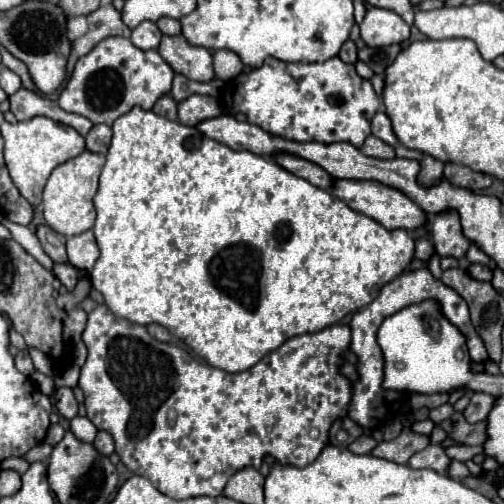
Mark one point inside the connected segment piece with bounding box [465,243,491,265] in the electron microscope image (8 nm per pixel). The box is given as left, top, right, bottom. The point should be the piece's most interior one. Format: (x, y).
(474, 255)

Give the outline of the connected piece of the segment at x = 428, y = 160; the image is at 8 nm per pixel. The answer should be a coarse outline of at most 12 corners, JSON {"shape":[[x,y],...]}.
{"shape":[[431,155],[421,161],[417,177],[425,187],[439,185],[443,163]]}

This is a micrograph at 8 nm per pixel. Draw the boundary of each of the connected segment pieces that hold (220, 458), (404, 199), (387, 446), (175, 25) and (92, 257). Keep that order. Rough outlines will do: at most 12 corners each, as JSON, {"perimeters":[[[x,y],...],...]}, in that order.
{"perimeters":[[[97,305],[79,387],[135,475],[217,497],[309,465],[347,413],[347,325],[243,373]],[[335,179],[331,193],[385,229],[417,229],[423,209],[377,181]],[[405,427],[397,439],[381,441],[373,455],[407,463],[430,438]],[[161,17],[157,27],[165,35],[179,35],[181,23],[171,17]],[[93,231],[67,237],[67,259],[93,269],[99,247]]]}

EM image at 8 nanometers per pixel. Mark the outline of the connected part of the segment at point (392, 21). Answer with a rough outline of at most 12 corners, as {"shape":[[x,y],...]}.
{"shape":[[371,7],[361,23],[369,47],[409,39],[409,25],[389,9]]}

